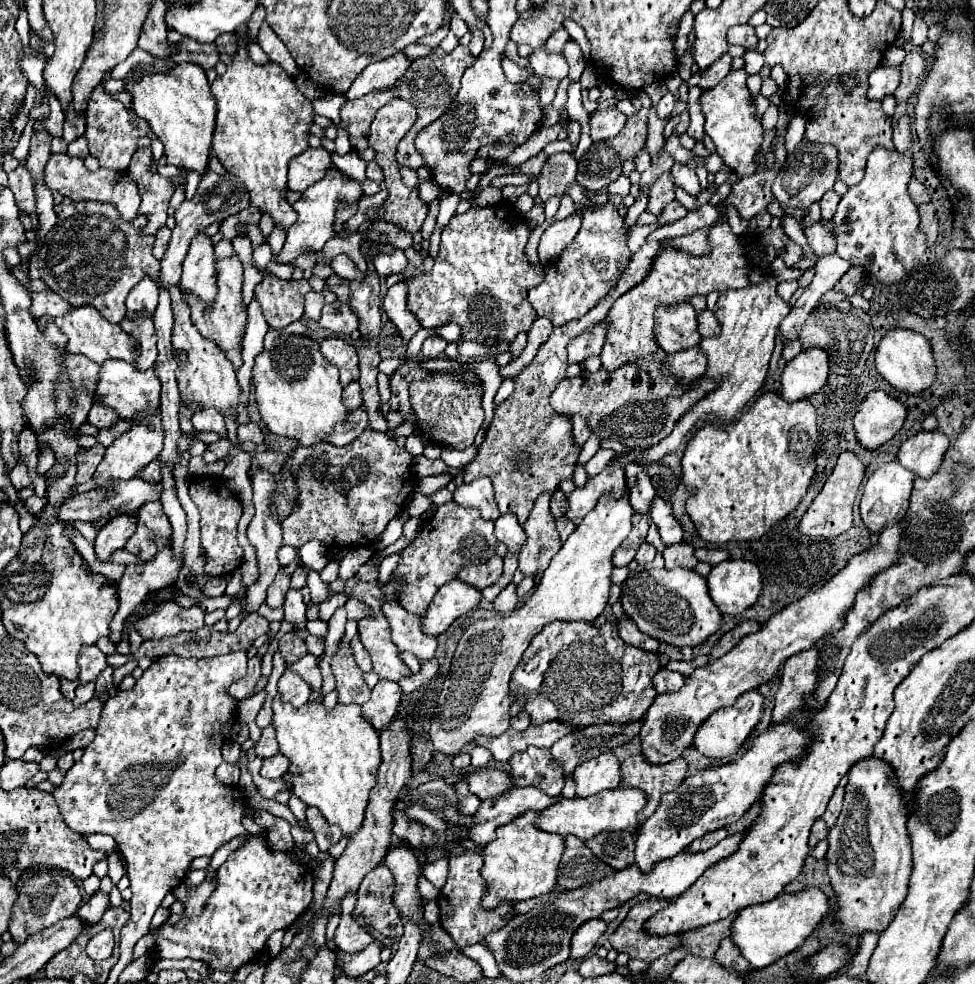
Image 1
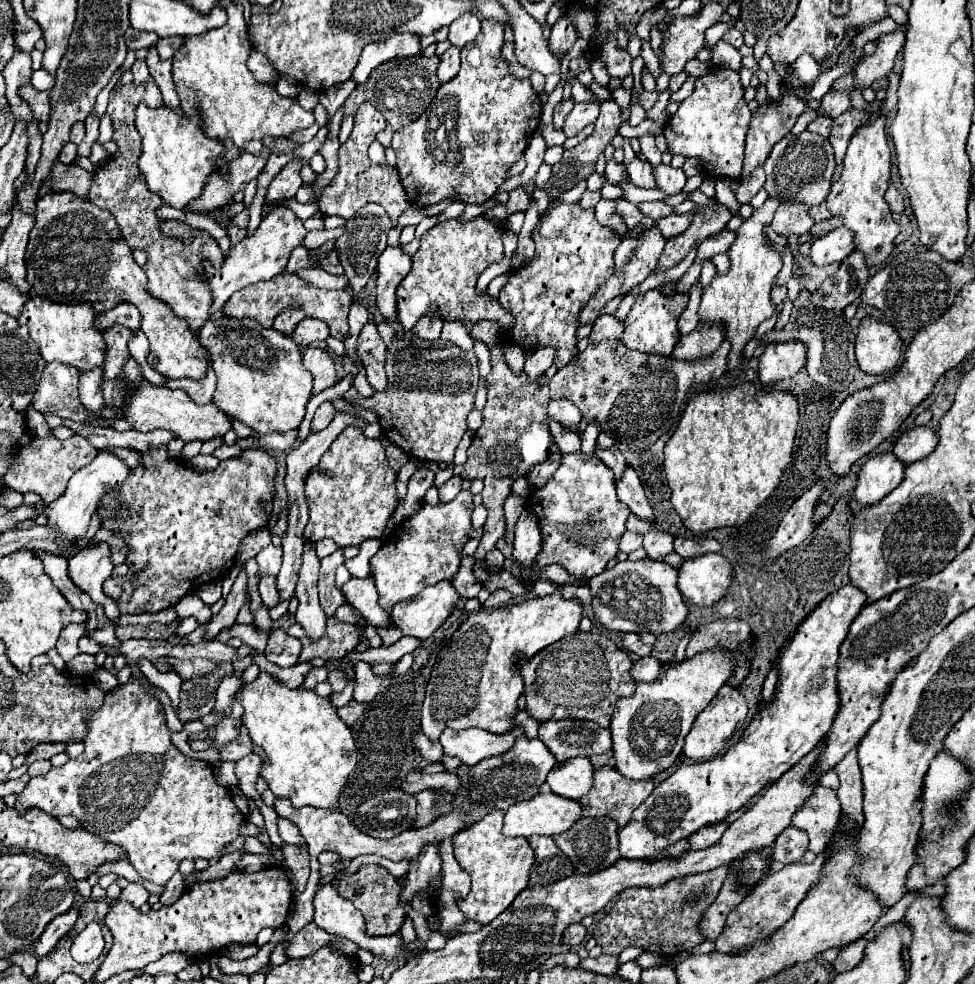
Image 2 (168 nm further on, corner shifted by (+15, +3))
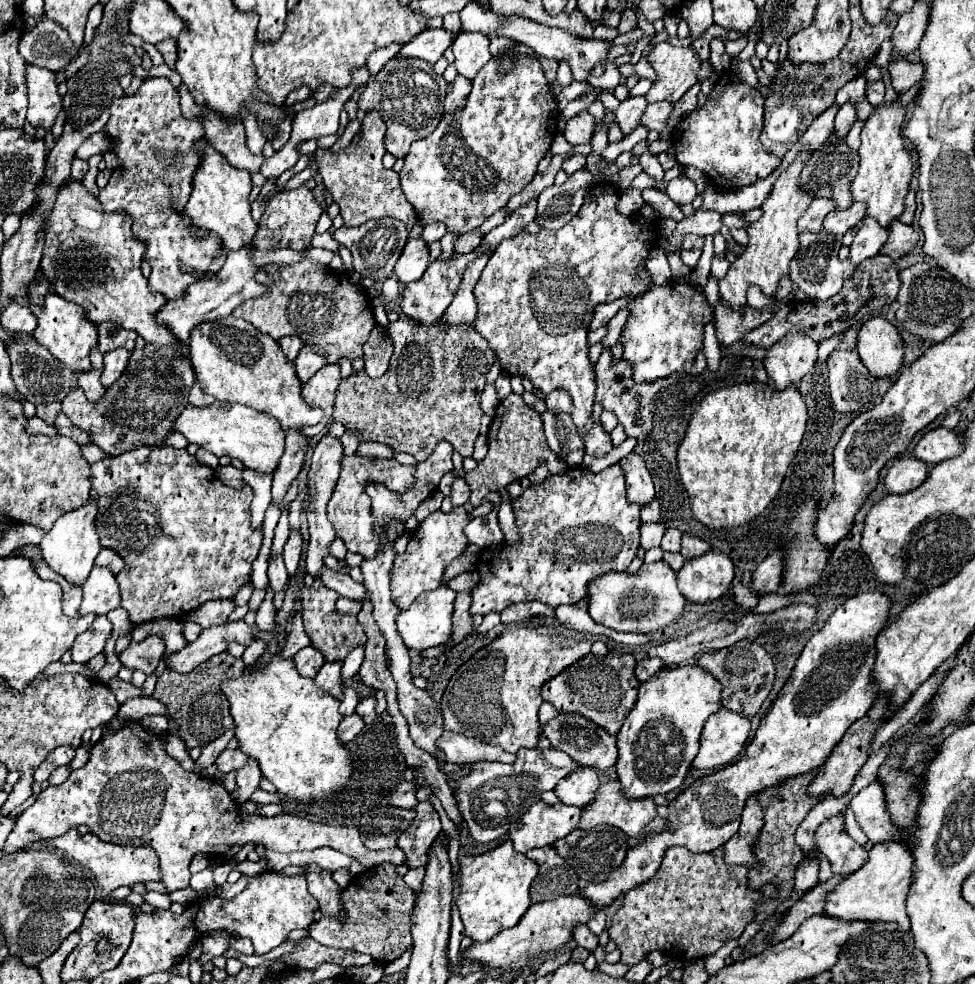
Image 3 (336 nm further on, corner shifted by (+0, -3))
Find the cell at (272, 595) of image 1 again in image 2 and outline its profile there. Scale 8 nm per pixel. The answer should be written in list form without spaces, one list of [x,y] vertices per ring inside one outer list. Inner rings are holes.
[[[273,544],[263,548],[259,554],[257,554],[257,564],[259,564],[259,572],[257,576],[261,578],[261,574],[275,574],[279,572],[281,568],[281,548],[275,548]]]

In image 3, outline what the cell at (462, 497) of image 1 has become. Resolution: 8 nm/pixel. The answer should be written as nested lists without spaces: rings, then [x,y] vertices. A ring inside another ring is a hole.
[[[454,478],[452,482],[452,492],[450,492],[450,500],[454,506],[462,506],[468,502],[470,498],[470,490],[468,490],[468,484],[464,482],[464,478]]]

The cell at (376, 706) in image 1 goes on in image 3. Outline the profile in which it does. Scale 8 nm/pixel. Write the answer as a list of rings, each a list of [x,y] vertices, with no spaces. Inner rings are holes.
[[[348,714],[348,716],[344,716],[342,722],[340,722],[338,740],[340,740],[342,744],[348,744],[350,740],[354,740],[354,738],[360,734],[362,728],[364,728],[362,718],[360,718],[358,714]]]

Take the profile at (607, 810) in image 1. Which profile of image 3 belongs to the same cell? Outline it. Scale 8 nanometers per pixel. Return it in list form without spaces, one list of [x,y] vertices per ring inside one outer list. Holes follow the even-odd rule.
[[[534,802],[530,810],[516,820],[510,830],[508,838],[514,844],[516,852],[528,852],[532,848],[550,846],[556,840],[568,836],[580,822],[580,808],[566,806],[556,802],[548,806],[544,802]]]

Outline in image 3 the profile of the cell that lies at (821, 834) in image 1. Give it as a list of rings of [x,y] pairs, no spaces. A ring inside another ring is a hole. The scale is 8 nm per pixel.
[[[816,854],[814,860],[802,860],[800,866],[796,868],[796,884],[794,884],[794,892],[796,896],[804,896],[804,892],[808,892],[808,888],[812,888],[812,884],[818,884],[818,860],[820,854]]]

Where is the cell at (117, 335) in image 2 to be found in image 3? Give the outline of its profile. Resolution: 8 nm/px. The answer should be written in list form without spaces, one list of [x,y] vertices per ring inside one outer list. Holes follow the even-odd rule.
[[[116,348],[108,354],[104,354],[104,370],[100,376],[100,382],[104,384],[104,388],[108,388],[112,382],[116,382],[120,378],[120,374],[124,372],[126,364],[128,364],[130,352],[126,348]]]

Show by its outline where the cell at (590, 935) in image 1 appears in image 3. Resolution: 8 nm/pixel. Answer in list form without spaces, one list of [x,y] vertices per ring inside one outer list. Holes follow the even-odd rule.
[[[578,924],[578,926],[574,928],[574,934],[572,934],[572,936],[574,936],[574,940],[576,940],[578,946],[582,946],[582,948],[586,948],[586,950],[590,950],[590,952],[594,952],[594,948],[598,946],[598,936],[592,934],[586,924]]]

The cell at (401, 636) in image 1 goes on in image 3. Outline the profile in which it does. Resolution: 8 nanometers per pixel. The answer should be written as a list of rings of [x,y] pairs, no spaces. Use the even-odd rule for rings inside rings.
[[[324,568],[324,572],[320,572],[320,580],[322,580],[322,584],[326,588],[338,592],[340,596],[346,596],[346,598],[364,602],[364,584],[354,582],[348,574],[340,574],[338,570]]]

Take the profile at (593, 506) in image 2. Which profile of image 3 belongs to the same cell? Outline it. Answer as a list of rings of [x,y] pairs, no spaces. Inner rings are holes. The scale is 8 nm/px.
[[[614,464],[598,474],[586,468],[570,468],[562,474],[548,476],[540,484],[530,484],[530,488],[510,504],[514,510],[520,542],[502,542],[482,550],[476,564],[480,582],[472,590],[470,614],[486,616],[488,612],[502,612],[510,604],[528,600],[540,600],[550,608],[574,604],[586,596],[586,586],[590,580],[606,572],[624,572],[636,558],[640,546],[640,506],[634,506],[626,500],[624,472],[620,464]]]

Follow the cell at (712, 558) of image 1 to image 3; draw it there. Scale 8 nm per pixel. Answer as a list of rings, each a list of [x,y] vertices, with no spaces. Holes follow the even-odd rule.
[[[688,534],[682,536],[682,550],[680,550],[680,554],[682,554],[686,560],[690,560],[690,558],[694,558],[694,556],[700,556],[700,554],[704,554],[706,550],[710,550],[708,542],[704,542],[704,540],[696,538],[696,536],[688,536]]]

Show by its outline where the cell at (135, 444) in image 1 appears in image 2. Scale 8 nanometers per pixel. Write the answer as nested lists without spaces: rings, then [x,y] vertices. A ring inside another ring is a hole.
[[[99,450],[99,454],[93,458],[91,464],[87,464],[85,468],[81,468],[73,474],[73,478],[67,484],[65,494],[61,494],[61,498],[51,502],[49,512],[47,512],[49,526],[59,532],[57,542],[61,548],[69,548],[75,540],[85,536],[89,520],[91,520],[93,512],[97,510],[105,492],[121,486],[121,482],[127,478],[127,474],[129,474],[129,466],[125,464],[125,460],[115,456],[111,450]]]

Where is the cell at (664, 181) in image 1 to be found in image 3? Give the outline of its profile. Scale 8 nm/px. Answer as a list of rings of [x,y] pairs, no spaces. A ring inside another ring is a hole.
[[[644,152],[638,160],[640,160],[642,170],[644,170],[648,176],[652,176],[658,184],[662,184],[662,182],[664,182],[664,170],[662,170],[662,166],[660,166],[660,162],[658,162],[658,158],[656,158],[654,154]]]

